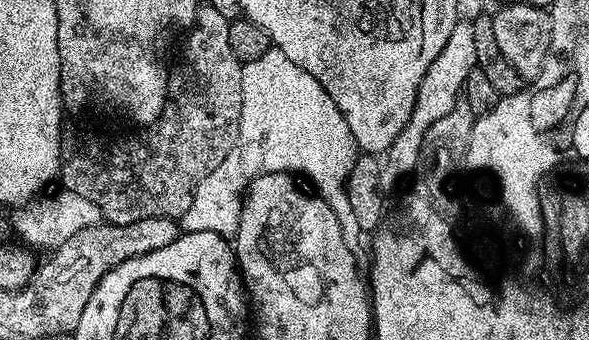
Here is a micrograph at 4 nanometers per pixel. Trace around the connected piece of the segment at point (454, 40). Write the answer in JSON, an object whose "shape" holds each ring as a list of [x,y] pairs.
{"shape":[[[460,19],[456,22],[445,48],[438,53],[437,59],[429,66],[429,70],[418,86],[417,100],[414,101],[413,113],[397,139],[385,152],[382,161],[381,186],[385,192],[391,192],[397,184],[407,179],[416,171],[422,151],[423,138],[434,122],[449,115],[455,108],[465,80],[469,72],[476,69],[476,48],[472,21]]]}

